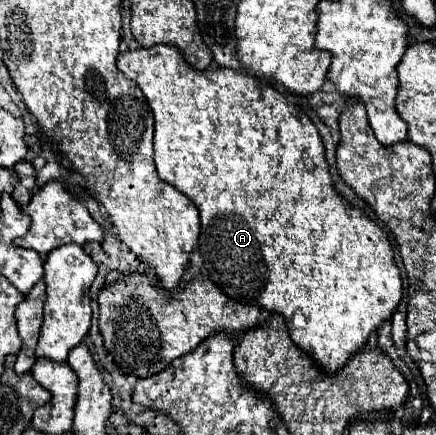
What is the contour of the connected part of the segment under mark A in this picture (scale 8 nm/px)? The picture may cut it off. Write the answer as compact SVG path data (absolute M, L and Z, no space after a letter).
M153 46L153 48L137 48L129 50L125 54L119 54L117 58L117 68L137 86L143 90L153 116L155 116L155 164L159 176L175 186L179 192L183 192L199 210L201 216L201 228L203 234L199 238L199 252L203 258L203 266L207 268L207 274L211 282L227 294L231 300L237 302L253 302L271 314L281 314L289 326L289 336L291 340L305 352L309 358L321 368L323 374L335 374L339 372L347 360L357 354L371 338L371 334L377 334L379 326L387 322L395 308L401 302L401 276L399 268L395 266L393 260L393 250L389 244L387 234L371 222L363 212L351 208L333 188L331 176L329 176L329 166L325 162L325 148L321 142L321 136L313 122L309 120L307 114L301 112L301 108L293 106L285 94L281 94L277 88L271 88L269 84L259 84L255 76L239 72L239 70L229 70L229 68L217 68L217 70L205 70L197 72L193 70L185 60L181 60L181 54L175 46Z

